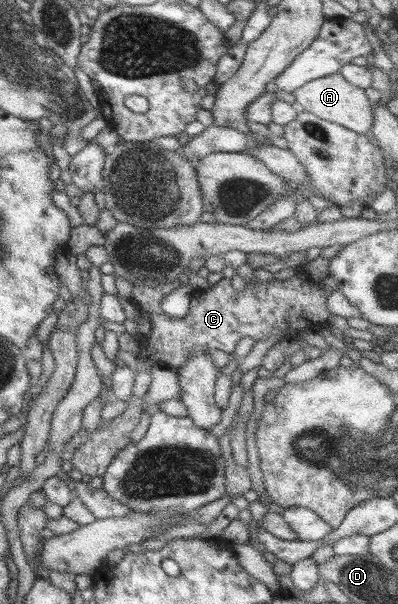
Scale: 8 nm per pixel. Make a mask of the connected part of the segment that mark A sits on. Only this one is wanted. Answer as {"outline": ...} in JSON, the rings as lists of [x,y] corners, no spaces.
{"outline":[[[337,72],[305,82],[301,87],[293,90],[288,95],[288,99],[297,103],[297,105],[301,105],[303,112],[311,113],[323,121],[341,125],[341,128],[352,130],[353,133],[368,135],[372,127],[372,111],[363,90],[344,81],[343,77]]]}

